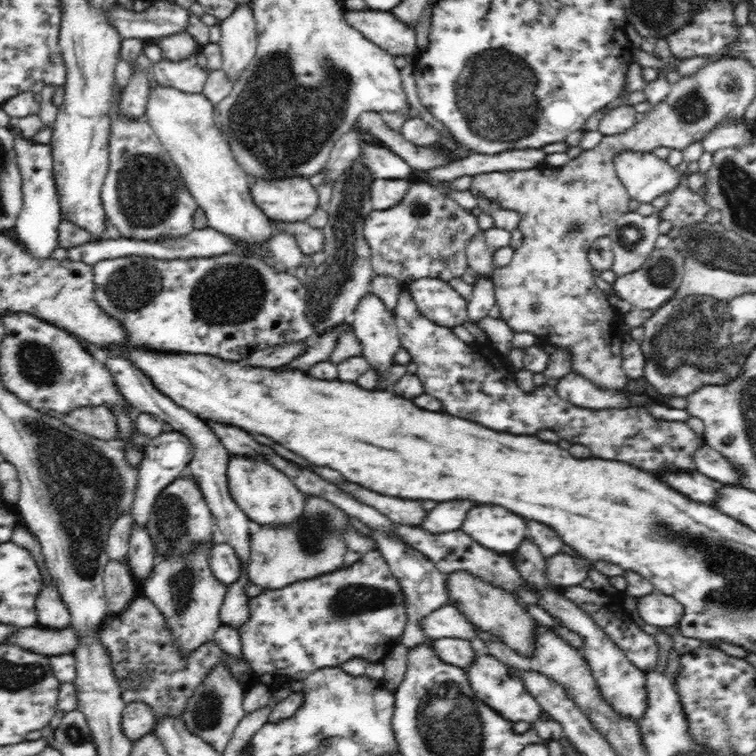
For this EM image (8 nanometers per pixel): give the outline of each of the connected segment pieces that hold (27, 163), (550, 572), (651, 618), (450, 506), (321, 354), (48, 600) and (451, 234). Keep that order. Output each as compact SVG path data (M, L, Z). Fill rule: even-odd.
M13 126L9 127L16 135L15 140L15 153L17 156L17 165L21 172L21 183L23 192L23 207L18 215L16 226L11 231L14 239L18 241L18 245L22 245L22 249L36 257L36 259L50 259L50 254L53 250L59 247L58 244L58 226L60 221L64 220L61 213L61 206L59 205L59 194L57 193L57 186L53 177L53 158L51 155L51 146L49 144L33 143L29 139L22 136L17 136L17 132L13 130Z
M560 552L546 559L548 582L559 589L582 584L591 569L594 569L594 562L580 555L570 556Z
M654 592L637 597L637 607L642 620L650 626L674 626L680 622L683 606L671 596Z
M452 500L452 502L440 502L436 508L429 510L426 520L422 523L422 529L434 534L452 532L461 528L468 510L474 504L470 500Z
M350 321L342 322L342 324L334 326L334 328L330 328L328 332L322 332L320 335L314 336L308 341L308 348L306 348L306 352L302 356L298 356L296 360L292 360L292 364L282 366L278 370L296 368L296 370L306 372L314 364L329 360L334 347L337 345L340 334L348 329L352 329Z
M55 584L40 586L38 598L36 598L36 614L39 626L62 630L71 626L71 614L66 608L61 594L57 591Z
M413 180L406 196L399 204L386 210L372 210L366 216L364 237L371 248L371 263L376 275L394 277L400 288L406 289L414 280L421 278L438 278L449 282L469 272L465 246L476 234L480 234L478 217L468 209L458 206L451 198L440 192L440 189L428 182Z

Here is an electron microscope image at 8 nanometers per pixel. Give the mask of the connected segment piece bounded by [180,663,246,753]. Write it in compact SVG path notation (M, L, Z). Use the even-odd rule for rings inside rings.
M218 663L206 676L202 684L188 699L188 706L182 712L181 719L186 729L192 734L203 738L212 745L219 753L228 746L238 723L244 718L243 698L245 694L242 685L236 677L232 677L226 663Z

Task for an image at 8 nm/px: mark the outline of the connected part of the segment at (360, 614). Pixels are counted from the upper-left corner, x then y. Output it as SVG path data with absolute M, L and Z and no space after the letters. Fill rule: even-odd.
M370 550L368 554L363 555L360 562L353 564L348 568L340 568L331 574L326 574L316 578L308 578L306 580L294 582L288 586L284 586L278 590L268 590L266 588L257 596L248 598L248 609L250 609L250 618L238 628L240 641L242 641L242 652L244 659L250 665L250 668L257 674L259 682L275 689L280 685L286 685L296 680L304 680L314 670L320 670L326 667L340 667L344 662L353 658L363 658L371 662L382 662L383 658L388 654L389 649L394 647L403 635L407 624L407 608L405 605L404 593L397 578L392 576L388 563L378 550Z

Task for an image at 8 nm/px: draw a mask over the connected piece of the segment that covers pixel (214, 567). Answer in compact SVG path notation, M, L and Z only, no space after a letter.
M214 543L209 550L209 564L214 577L226 585L240 578L242 563L232 545Z

